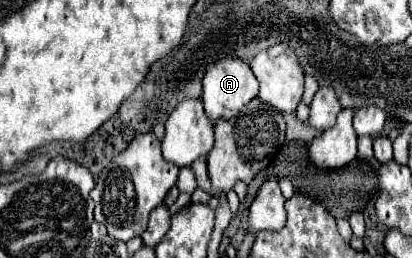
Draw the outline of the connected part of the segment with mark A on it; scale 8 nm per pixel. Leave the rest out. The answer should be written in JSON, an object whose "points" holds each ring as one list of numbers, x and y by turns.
{"points":[[221,59,209,67,209,71,203,77,203,107,205,117,215,123,217,119,233,119,237,111,241,111,253,97,257,97,257,79,253,77,253,71,249,63,241,59]]}

